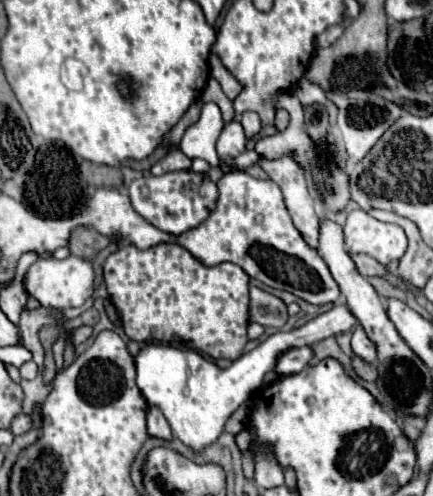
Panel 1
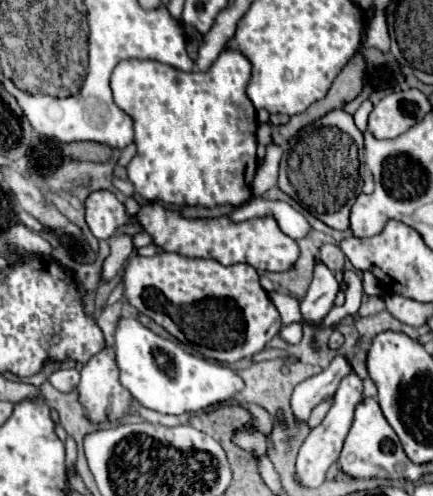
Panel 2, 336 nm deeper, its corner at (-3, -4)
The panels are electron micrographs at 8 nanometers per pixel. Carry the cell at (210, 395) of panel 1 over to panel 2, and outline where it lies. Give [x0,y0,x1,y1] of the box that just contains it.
[115,318,241,414]

